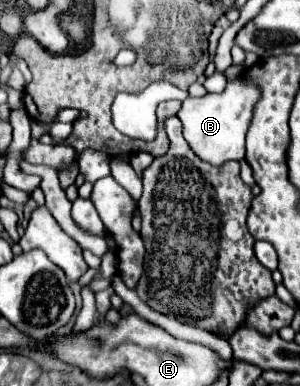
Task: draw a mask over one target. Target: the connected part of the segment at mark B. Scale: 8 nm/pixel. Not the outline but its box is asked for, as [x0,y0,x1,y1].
[178,74,258,166]

